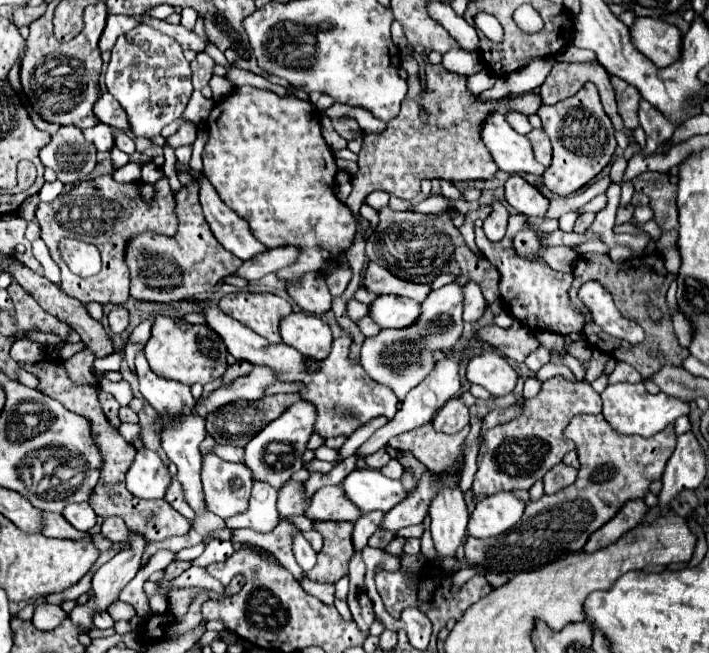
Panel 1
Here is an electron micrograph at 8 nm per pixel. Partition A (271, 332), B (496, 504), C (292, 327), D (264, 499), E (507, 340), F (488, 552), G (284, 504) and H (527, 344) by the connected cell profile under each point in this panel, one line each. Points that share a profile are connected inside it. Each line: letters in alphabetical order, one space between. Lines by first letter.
A
B
C
D
E H
F
G

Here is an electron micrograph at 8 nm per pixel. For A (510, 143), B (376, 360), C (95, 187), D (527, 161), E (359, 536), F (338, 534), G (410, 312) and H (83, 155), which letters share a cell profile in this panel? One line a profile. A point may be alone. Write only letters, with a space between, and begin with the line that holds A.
A D
B
C
E
F
G
H

